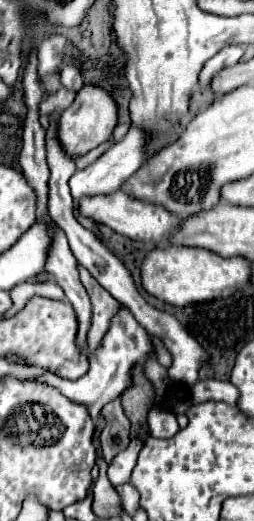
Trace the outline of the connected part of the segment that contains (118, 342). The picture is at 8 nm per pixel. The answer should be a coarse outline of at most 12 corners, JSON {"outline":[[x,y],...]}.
{"outline":[[122,305],[90,371],[76,379],[38,377],[98,411],[132,385],[134,365],[154,345]]}

